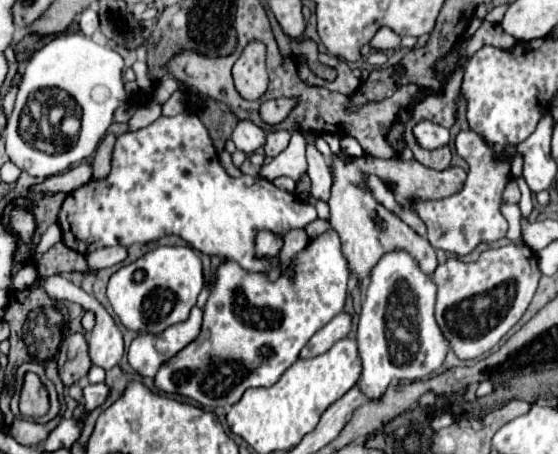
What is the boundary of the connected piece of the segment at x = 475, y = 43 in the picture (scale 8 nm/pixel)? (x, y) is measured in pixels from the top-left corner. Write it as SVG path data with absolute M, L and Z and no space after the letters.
M483 21L483 25L477 29L477 33L467 41L465 61L469 61L471 55L477 53L485 45L491 45L491 47L497 47L497 49L509 49L509 47L515 47L515 43L517 43L517 39L507 35L499 23Z

